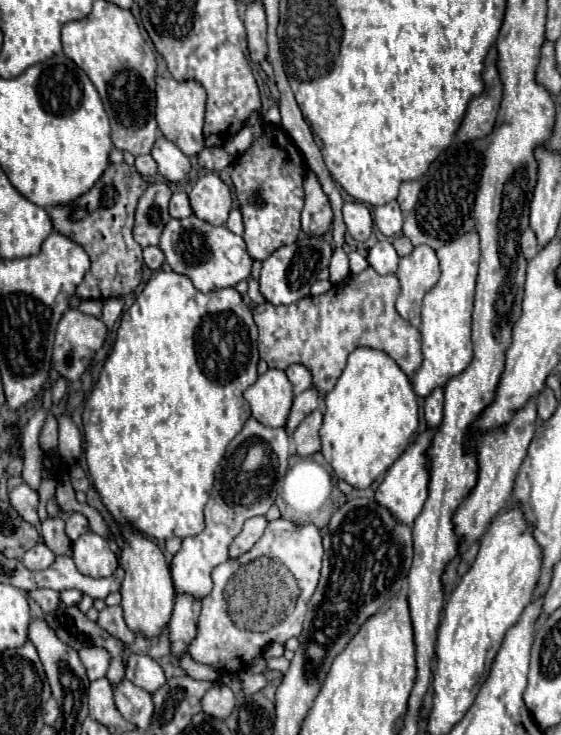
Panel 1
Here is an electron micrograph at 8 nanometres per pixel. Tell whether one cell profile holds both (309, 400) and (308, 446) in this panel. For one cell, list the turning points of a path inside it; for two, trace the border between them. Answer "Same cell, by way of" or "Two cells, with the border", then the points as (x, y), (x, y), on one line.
Two cells, with the border (291, 437), (294, 435), (296, 428), (302, 423), (302, 420), (304, 420), (304, 418), (306, 418), (308, 414), (311, 414), (314, 410), (321, 408)

